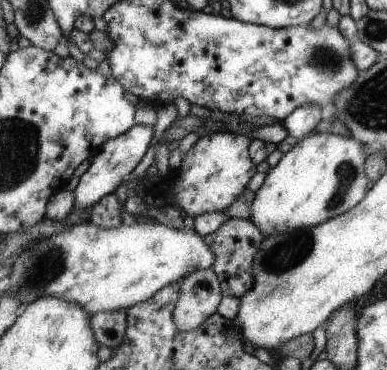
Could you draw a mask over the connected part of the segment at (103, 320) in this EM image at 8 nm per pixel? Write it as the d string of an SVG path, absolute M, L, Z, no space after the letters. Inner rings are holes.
M127 311L97 312L91 315L91 327L99 345L106 345L111 349L118 348L126 339L128 325Z

